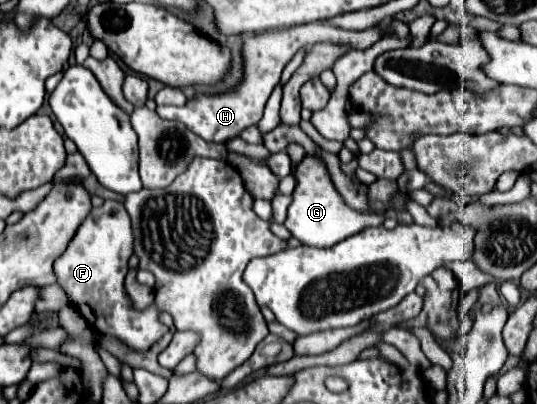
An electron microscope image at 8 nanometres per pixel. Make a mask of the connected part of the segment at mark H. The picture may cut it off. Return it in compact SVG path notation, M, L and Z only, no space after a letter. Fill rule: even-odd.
M305 23L305 25L287 27L281 31L263 31L263 33L243 35L241 37L243 79L237 87L231 87L229 91L219 93L219 95L197 95L195 99L187 101L183 107L157 107L157 113L159 117L167 121L173 121L173 119L181 121L205 141L227 143L229 139L237 137L243 129L259 123L259 119L263 117L265 103L281 79L281 71L285 69L285 65L291 61L291 57L297 53L299 47L311 47L315 41L335 41L335 43L351 43L355 45L355 49L367 49L375 41L379 41L381 33L383 31L379 31L379 25L371 29L363 29L363 31L345 31L345 29L331 27L331 25Z

